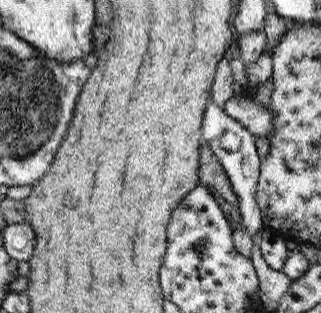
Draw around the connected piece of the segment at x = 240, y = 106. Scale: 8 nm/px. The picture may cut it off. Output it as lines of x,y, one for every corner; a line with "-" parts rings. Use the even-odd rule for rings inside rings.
249,87
245,91
245,96
249,98
237,100
236,97
232,97
229,99
223,106
224,111
249,130
253,137
270,140
273,137
272,120
274,118
269,106
263,106
259,101
254,101

